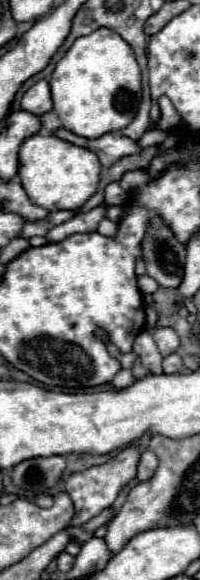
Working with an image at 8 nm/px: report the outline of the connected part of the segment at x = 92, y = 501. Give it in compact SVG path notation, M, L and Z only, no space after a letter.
M125 447L119 451L117 457L109 459L103 465L95 465L95 467L89 467L85 471L69 475L65 479L65 491L71 495L71 499L75 503L75 511L77 511L75 521L71 521L71 525L81 525L83 521L89 521L91 517L95 517L95 513L101 513L103 509L111 507L113 501L119 497L121 489L135 477L137 463L139 463L139 451Z

